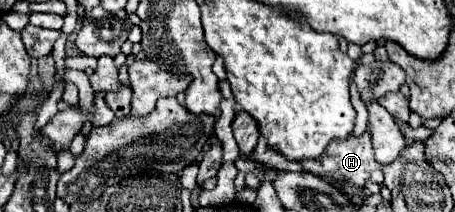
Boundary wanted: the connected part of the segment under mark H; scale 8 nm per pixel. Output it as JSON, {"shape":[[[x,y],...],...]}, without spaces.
{"shape":[[[365,131],[363,137],[349,137],[347,141],[333,141],[327,147],[327,153],[319,161],[303,161],[303,169],[333,183],[351,183],[359,189],[365,189],[365,183],[371,179],[371,173],[381,165],[373,157],[371,137]]]}

